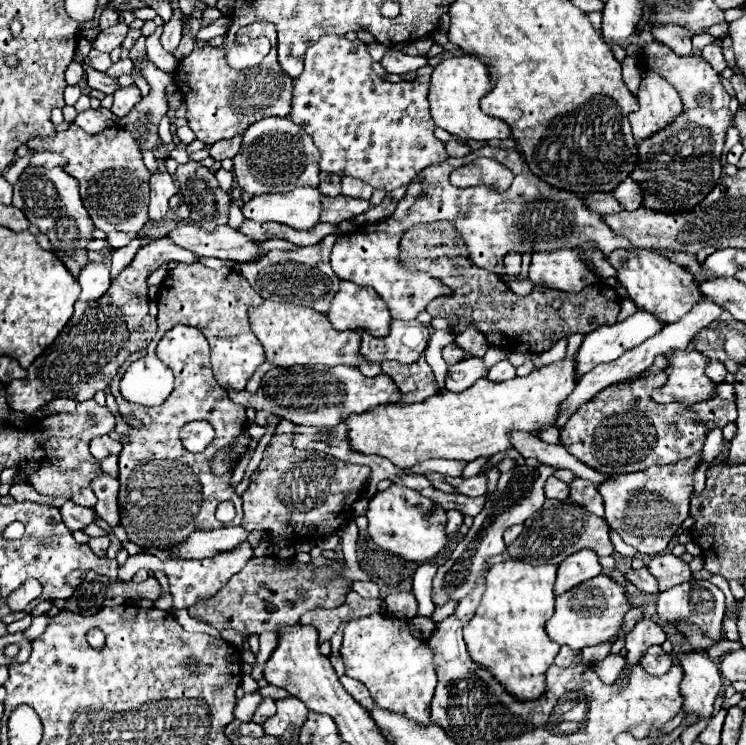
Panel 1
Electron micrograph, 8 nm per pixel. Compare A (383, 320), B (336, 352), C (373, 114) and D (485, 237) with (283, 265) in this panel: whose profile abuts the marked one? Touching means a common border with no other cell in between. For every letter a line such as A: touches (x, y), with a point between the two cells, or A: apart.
A: touches (333, 295)
B: touches (297, 304)
C: apart
D: touches (330, 258)

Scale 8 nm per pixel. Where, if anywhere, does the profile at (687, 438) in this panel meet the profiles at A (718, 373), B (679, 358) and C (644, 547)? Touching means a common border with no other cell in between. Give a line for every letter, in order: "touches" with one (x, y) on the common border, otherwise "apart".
A: apart
B: touches (668, 402)
C: touches (658, 465)

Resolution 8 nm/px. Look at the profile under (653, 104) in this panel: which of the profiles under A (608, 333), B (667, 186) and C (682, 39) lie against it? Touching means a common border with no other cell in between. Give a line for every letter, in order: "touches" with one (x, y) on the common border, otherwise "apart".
A: apart
B: touches (678, 95)
C: apart

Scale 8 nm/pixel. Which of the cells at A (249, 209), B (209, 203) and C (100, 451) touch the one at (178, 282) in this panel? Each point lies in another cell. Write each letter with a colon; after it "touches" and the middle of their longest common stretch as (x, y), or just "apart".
A: apart
B: apart
C: apart

